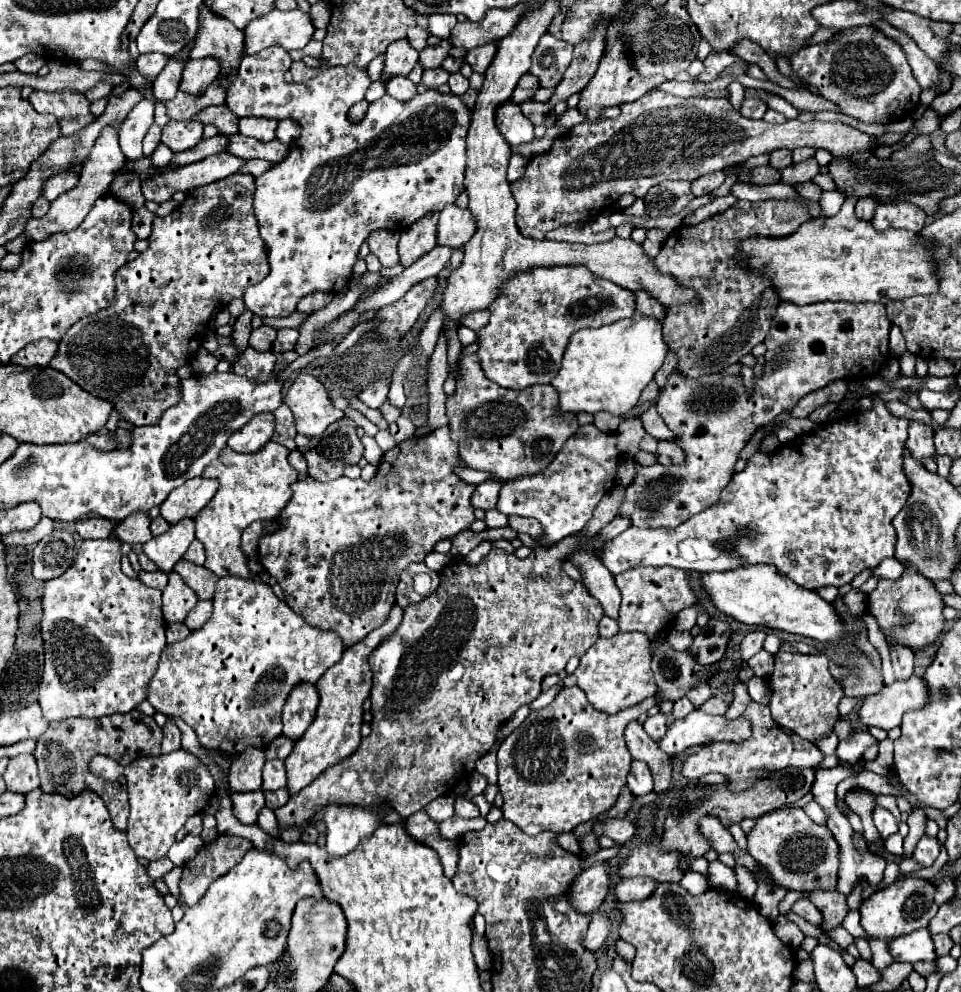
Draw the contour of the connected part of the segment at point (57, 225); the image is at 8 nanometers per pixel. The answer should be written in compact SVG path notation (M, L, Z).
M110 126L104 128L100 138L96 140L92 152L90 152L88 162L84 162L84 166L82 166L82 176L80 176L78 186L68 190L68 192L64 192L64 194L60 194L60 198L56 198L52 202L52 206L50 206L46 216L30 218L28 224L26 224L26 230L24 230L26 238L30 242L38 242L38 240L44 240L44 238L48 238L52 234L60 234L60 232L64 234L68 230L74 230L82 222L82 218L88 214L88 210L94 206L96 198L100 198L102 194L108 192L110 182L114 180L116 172L124 166L124 162L126 162L126 158L124 158L124 152L120 150L120 144L118 144L118 132L114 128L110 128Z

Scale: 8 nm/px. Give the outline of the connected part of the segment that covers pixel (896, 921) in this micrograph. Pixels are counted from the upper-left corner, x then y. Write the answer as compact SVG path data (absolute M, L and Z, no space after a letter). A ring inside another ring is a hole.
M900 878L894 884L876 890L868 900L864 900L860 906L862 928L870 934L868 943L874 954L872 964L876 966L876 970L884 970L894 962L888 951L889 940L928 926L928 922L936 916L936 912L938 904L934 902L934 890L932 886L928 886L928 880L924 878Z

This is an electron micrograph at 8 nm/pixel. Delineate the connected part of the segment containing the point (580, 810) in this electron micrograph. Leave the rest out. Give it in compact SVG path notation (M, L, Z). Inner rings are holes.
M572 686L562 688L546 708L530 712L530 716L500 744L498 750L498 786L504 798L504 818L512 820L526 834L540 834L542 830L552 830L554 834L572 832L578 824L600 818L610 806L614 806L620 788L626 784L628 766L632 762L624 742L624 726L638 718L642 712L648 712L654 702L656 700L652 696L642 704L610 716L596 710L588 702L584 690Z

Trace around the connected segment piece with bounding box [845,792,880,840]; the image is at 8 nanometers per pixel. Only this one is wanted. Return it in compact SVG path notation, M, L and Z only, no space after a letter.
M849 792L845 797L845 803L857 814L862 821L864 838L866 840L878 840L878 830L872 822L872 810L878 806L876 796L872 793Z

